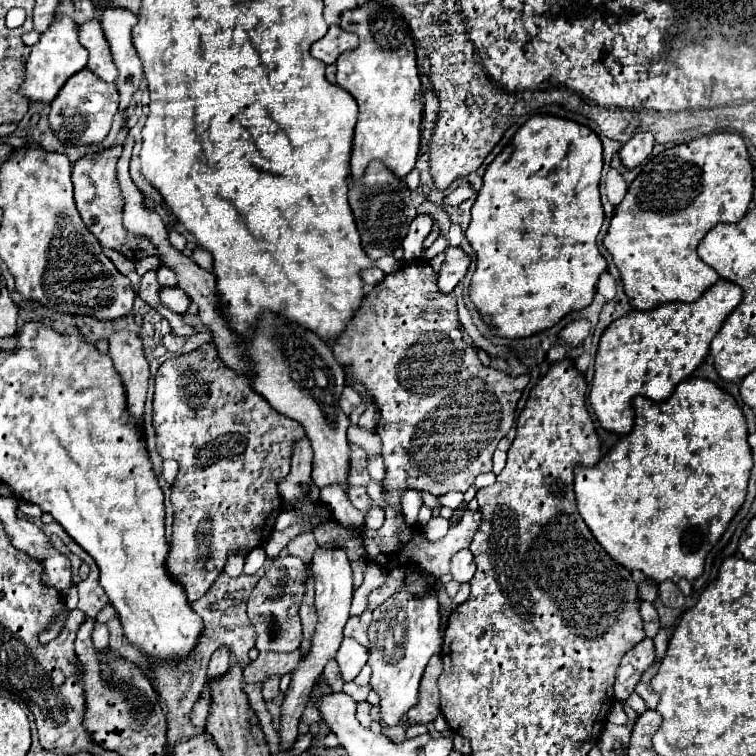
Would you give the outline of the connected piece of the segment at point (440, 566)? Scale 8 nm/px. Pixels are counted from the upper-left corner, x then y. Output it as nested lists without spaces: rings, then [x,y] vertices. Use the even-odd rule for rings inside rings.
[[[422,259],[410,261],[408,265],[404,263],[404,267],[386,275],[384,281],[378,283],[372,293],[364,297],[358,315],[352,319],[350,327],[346,329],[346,335],[342,335],[338,343],[334,343],[332,353],[340,365],[342,361],[350,361],[352,377],[368,387],[380,411],[376,433],[380,435],[384,445],[384,493],[388,495],[388,507],[386,521],[380,531],[368,531],[366,527],[358,529],[366,543],[368,559],[376,561],[382,567],[388,567],[390,563],[390,571],[410,559],[414,563],[420,563],[434,577],[446,575],[450,571],[452,555],[468,547],[478,529],[450,529],[446,539],[432,543],[424,539],[417,525],[408,525],[400,517],[400,493],[404,489],[428,491],[432,495],[444,495],[448,491],[464,493],[474,483],[476,475],[492,471],[492,453],[498,441],[508,435],[514,423],[516,403],[524,387],[528,385],[528,375],[510,377],[482,365],[476,355],[476,349],[462,335],[456,295],[442,293],[438,289],[434,269]]]

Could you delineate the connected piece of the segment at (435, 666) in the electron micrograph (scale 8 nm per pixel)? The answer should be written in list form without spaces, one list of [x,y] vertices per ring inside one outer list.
[[[434,655],[424,669],[418,703],[408,711],[408,719],[414,723],[430,723],[440,713],[438,703],[438,677],[442,673],[442,657]]]

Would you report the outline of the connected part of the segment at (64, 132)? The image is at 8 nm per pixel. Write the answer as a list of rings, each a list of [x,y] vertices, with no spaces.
[[[82,69],[58,93],[58,99],[52,103],[48,121],[50,121],[50,129],[54,131],[54,135],[64,145],[68,145],[68,147],[94,145],[94,143],[102,143],[106,139],[116,111],[118,111],[118,91],[116,91],[116,87],[104,83],[92,71]]]

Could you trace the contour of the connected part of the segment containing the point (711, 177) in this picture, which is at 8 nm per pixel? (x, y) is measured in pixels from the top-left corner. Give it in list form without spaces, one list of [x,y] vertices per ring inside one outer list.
[[[728,131],[674,145],[644,163],[642,171],[630,183],[626,197],[614,209],[610,229],[604,237],[604,247],[612,253],[612,259],[620,269],[624,293],[632,307],[648,311],[668,301],[690,303],[718,281],[720,275],[698,257],[696,247],[716,223],[734,223],[748,211],[752,201],[752,179],[754,169],[744,139],[738,133]]]

